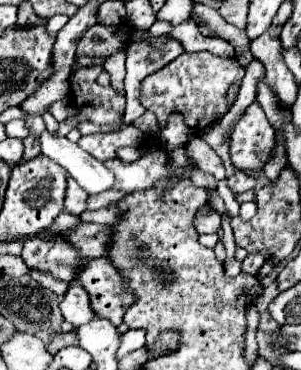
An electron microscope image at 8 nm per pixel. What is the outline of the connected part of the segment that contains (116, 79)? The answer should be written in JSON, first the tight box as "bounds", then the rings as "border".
{"bounds":[104,52,126,93],"border":[[[118,52],[108,58],[104,63],[104,70],[110,75],[111,85],[118,93],[125,93],[124,78],[126,54]]]}

